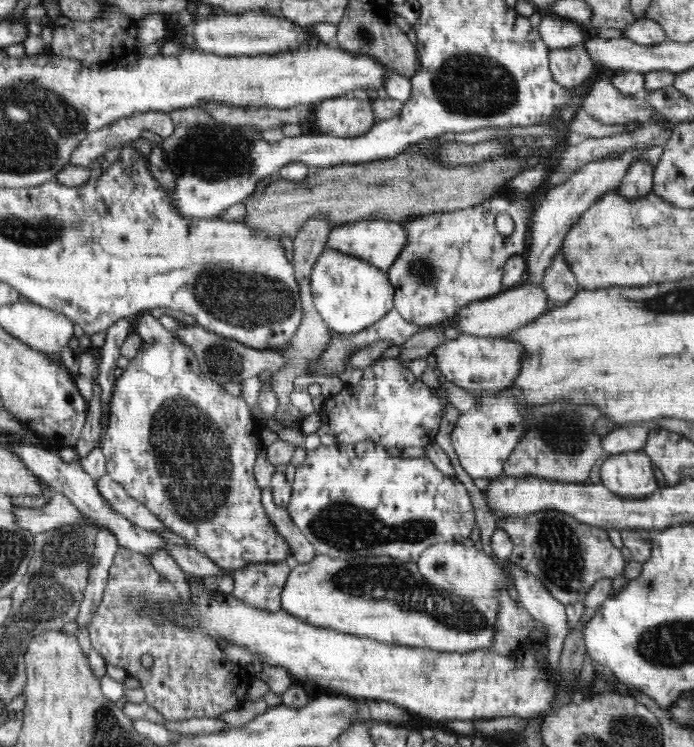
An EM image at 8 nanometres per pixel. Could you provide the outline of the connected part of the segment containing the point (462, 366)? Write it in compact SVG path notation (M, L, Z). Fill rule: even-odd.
M462 333L454 340L438 344L432 352L437 354L437 365L446 380L454 386L461 386L470 392L502 392L518 376L519 361L522 360L522 347L498 337L480 337Z

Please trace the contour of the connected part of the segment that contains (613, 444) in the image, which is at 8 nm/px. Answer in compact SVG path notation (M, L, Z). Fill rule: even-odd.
M624 426L616 428L602 439L605 456L643 451L651 426Z

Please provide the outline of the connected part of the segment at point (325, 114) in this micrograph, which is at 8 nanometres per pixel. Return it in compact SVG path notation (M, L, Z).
M344 95L338 98L321 100L314 104L313 108L313 119L311 120L310 128L305 127L308 133L315 133L320 135L332 135L340 138L350 138L357 137L366 134L370 128L373 127L373 124L376 122L375 114L373 109L370 107L370 104L358 97L352 95Z

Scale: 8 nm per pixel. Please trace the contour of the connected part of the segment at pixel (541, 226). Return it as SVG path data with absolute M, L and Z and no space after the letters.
M663 145L648 146L648 148L630 148L624 154L614 154L606 156L604 160L588 162L582 168L578 168L566 182L558 187L551 188L547 195L538 203L537 211L534 211L532 226L529 228L529 246L525 257L525 278L524 284L533 282L533 284L542 285L544 272L552 266L552 260L556 258L558 250L564 247L566 233L573 224L578 222L578 218L594 201L597 201L605 192L617 189L621 180L626 174L627 168L631 164L639 161L648 161L655 167L663 154Z

